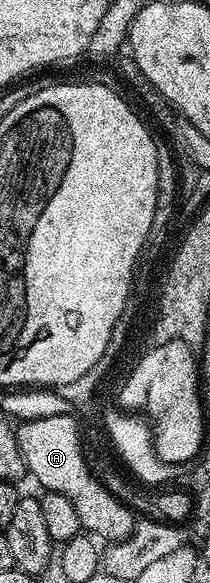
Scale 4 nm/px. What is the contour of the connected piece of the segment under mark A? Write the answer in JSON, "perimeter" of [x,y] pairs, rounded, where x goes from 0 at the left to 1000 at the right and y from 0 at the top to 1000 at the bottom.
{"perimeter":[[[343,708],[105,722],[76,741],[119,804],[176,818],[200,842],[295,847],[338,858],[338,864],[357,864],[390,911],[429,909],[452,921],[500,923],[505,931],[581,930],[633,911],[638,877],[571,861],[424,803],[400,787],[395,751],[367,739],[367,727],[371,719]]]}

